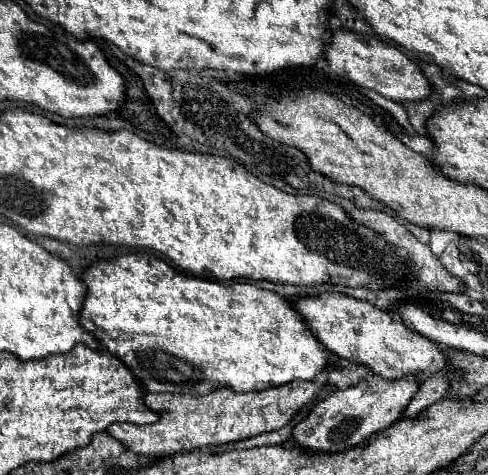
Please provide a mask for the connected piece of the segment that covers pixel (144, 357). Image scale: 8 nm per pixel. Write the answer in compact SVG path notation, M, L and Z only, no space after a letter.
M138 252L138 254L124 254L112 260L98 260L94 264L90 264L84 272L82 272L82 282L86 286L86 296L82 302L82 310L78 316L80 326L94 334L94 338L108 348L112 354L116 354L118 358L122 358L128 368L132 370L132 374L136 374L136 378L142 382L142 386L148 392L186 392L186 394L208 394L210 390L214 390L216 386L228 386L232 390L238 392L248 392L248 390L266 390L272 386L282 386L288 384L296 378L302 380L314 380L316 374L320 370L324 370L326 366L330 366L332 362L328 360L328 352L326 348L320 346L320 342L312 336L312 332L304 326L304 322L300 320L300 316L290 308L288 300L270 292L270 290L262 290L254 284L248 282L236 282L236 284L222 284L222 282L212 282L212 280L204 280L198 276L188 276L182 272L176 272L172 266L168 266L164 260L150 256L146 252Z

